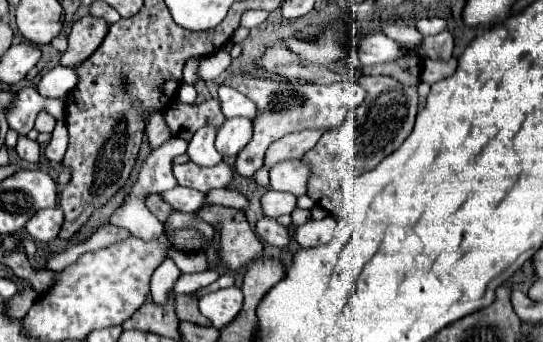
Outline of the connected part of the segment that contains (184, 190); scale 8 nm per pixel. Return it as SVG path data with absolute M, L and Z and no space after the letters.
M175 187L171 191L163 193L163 199L177 211L185 211L185 213L193 213L197 209L201 209L207 201L207 195L201 195L201 191L193 191L189 187Z

